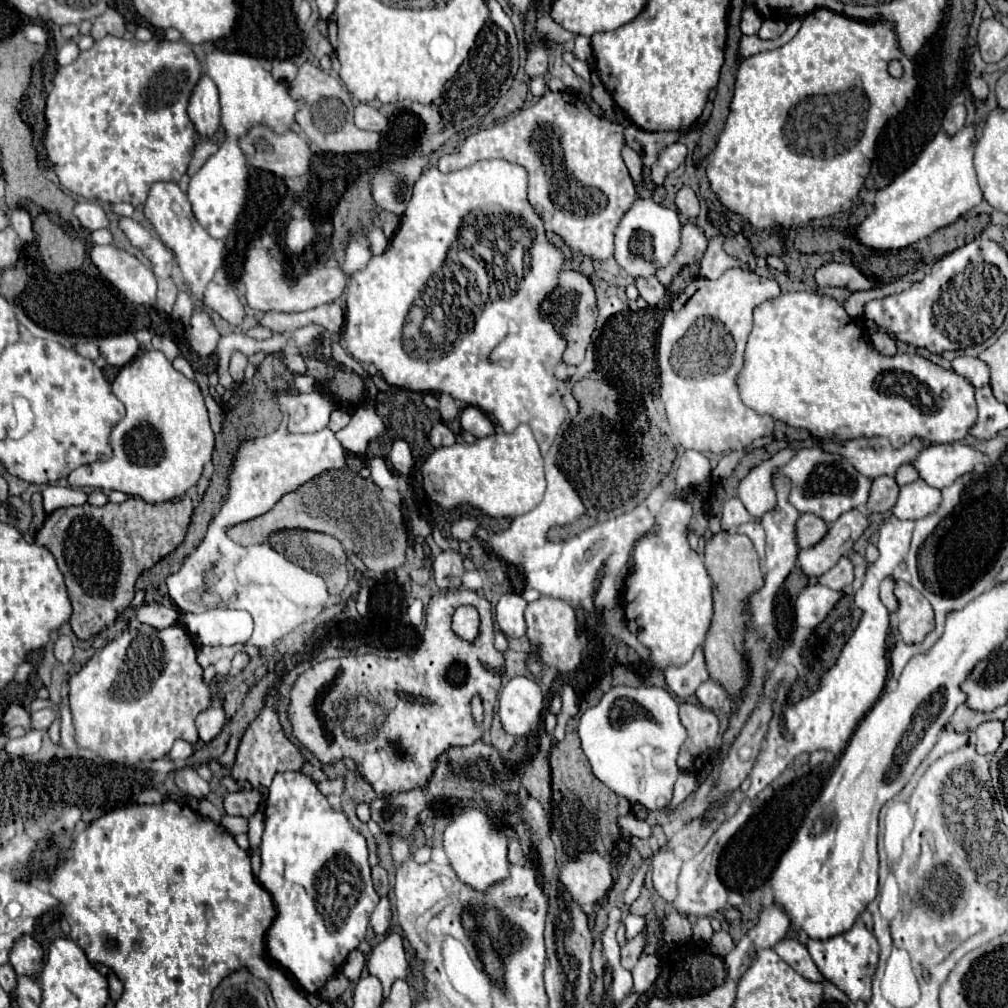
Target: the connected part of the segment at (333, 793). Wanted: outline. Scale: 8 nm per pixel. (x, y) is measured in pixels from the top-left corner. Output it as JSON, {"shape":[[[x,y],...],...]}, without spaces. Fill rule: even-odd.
{"shape":[[[335,777],[335,779],[327,779],[327,781],[317,781],[317,789],[327,797],[341,797],[345,791],[345,779]]]}

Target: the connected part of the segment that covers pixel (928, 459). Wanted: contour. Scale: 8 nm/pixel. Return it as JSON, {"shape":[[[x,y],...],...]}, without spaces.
{"shape":[[[965,443],[929,445],[915,463],[921,479],[937,489],[953,485],[961,475],[971,473],[977,465],[989,465],[989,457]]]}

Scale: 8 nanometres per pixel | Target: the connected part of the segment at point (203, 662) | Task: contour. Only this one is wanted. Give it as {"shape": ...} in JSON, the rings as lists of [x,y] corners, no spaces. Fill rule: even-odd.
{"shape":[[[234,645],[231,647],[198,646],[197,660],[201,667],[205,668],[215,664],[221,658],[232,659],[235,653],[247,653],[251,657],[251,655],[259,653],[259,647],[255,647],[255,645]]]}

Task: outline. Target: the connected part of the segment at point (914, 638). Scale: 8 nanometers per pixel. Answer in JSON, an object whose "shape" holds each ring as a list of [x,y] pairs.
{"shape":[[[897,581],[895,595],[899,599],[899,635],[907,645],[919,645],[935,629],[931,603],[909,583]]]}

